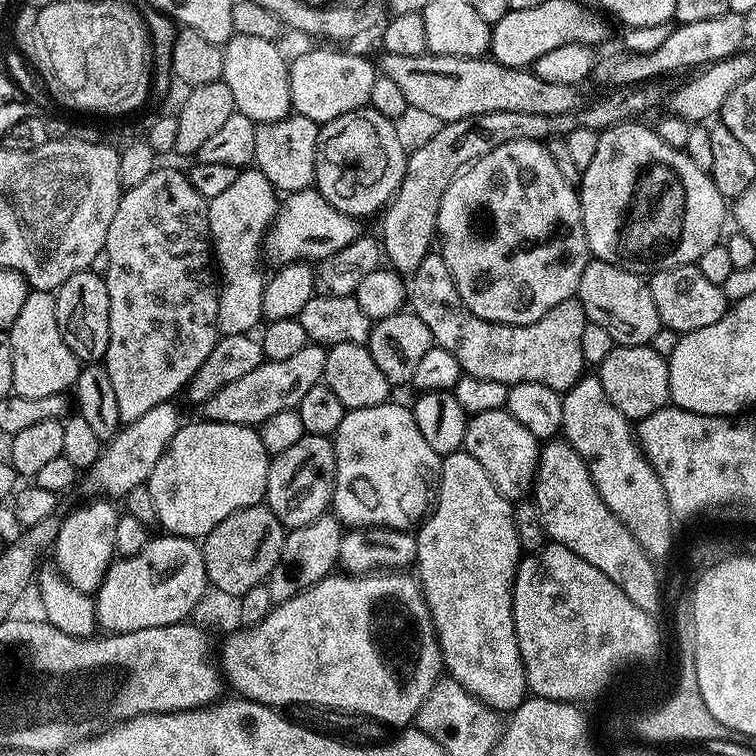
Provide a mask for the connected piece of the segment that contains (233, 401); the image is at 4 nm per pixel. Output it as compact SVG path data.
M309 342L291 358L282 358L282 362L265 360L254 370L250 370L250 374L242 374L242 378L222 386L222 390L218 390L214 398L210 398L202 405L203 419L227 424L259 426L262 422L266 422L266 418L282 414L282 410L299 409L302 398L306 398L306 393L323 381L325 370L325 345Z

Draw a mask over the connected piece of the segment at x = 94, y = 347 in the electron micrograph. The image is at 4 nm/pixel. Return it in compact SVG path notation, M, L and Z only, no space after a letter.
M89 270L70 274L70 278L62 282L54 295L58 330L62 330L66 346L70 346L70 350L74 350L74 354L82 362L103 361L106 346L110 342L110 294L106 290L104 277Z

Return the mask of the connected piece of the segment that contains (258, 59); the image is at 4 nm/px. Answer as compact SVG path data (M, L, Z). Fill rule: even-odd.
M233 35L224 49L224 75L226 86L230 86L230 94L234 94L236 111L246 114L246 118L257 124L278 122L286 118L292 111L290 98L290 78L288 77L289 61L284 60L277 45L271 40L262 38L246 38Z

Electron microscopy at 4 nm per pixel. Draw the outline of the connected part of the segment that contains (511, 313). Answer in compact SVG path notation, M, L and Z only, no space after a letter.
M539 140L506 142L502 146L498 146L498 150L490 150L490 154L478 158L464 171L458 173L454 182L450 182L446 194L442 194L442 206L438 210L436 230L439 254L446 262L446 270L450 270L450 278L454 278L454 286L458 290L462 302L471 312L478 314L478 318L499 324L538 322L538 318L542 318L542 314L554 310L554 306L558 306L558 302L573 299L580 285L582 270L586 270L590 259L577 189L570 182L566 182L566 178L562 178L562 170L558 170L558 166L554 166L554 158L550 158L547 147Z

